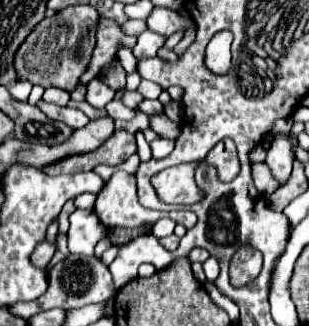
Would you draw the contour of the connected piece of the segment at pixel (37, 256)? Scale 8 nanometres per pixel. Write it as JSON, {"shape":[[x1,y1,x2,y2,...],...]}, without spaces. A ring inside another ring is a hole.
{"shape":[[43,239,43,241,35,247,35,251,33,251,33,255,31,255,33,265,39,267,39,269,45,269,45,271,47,271,49,261,51,261,51,257,55,255,55,249,57,249,57,243,51,243,51,241]]}

